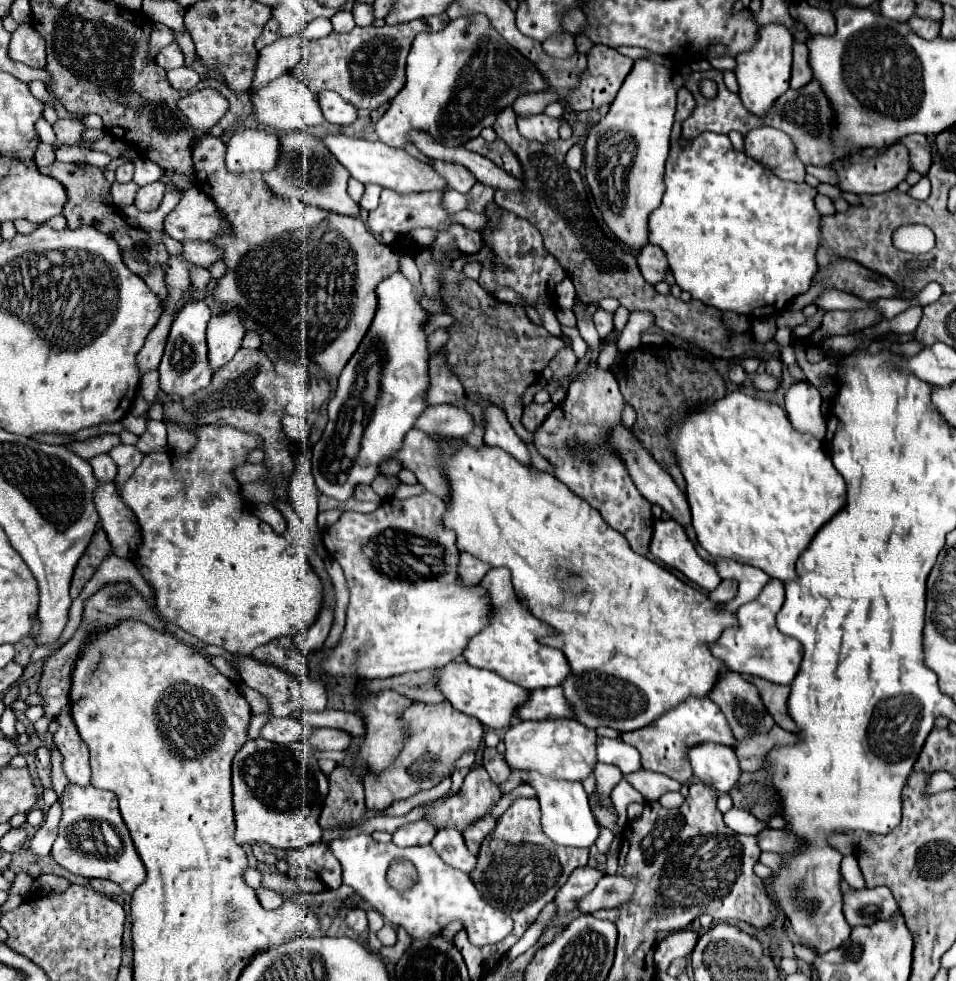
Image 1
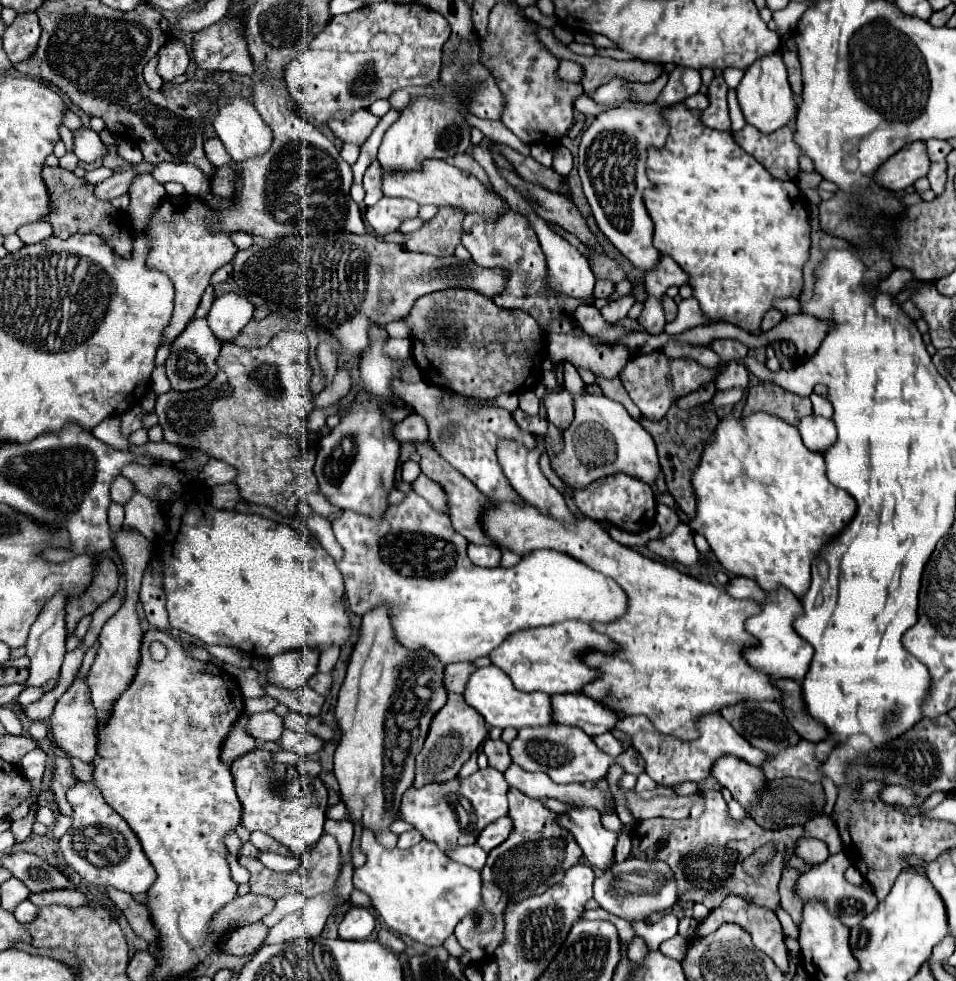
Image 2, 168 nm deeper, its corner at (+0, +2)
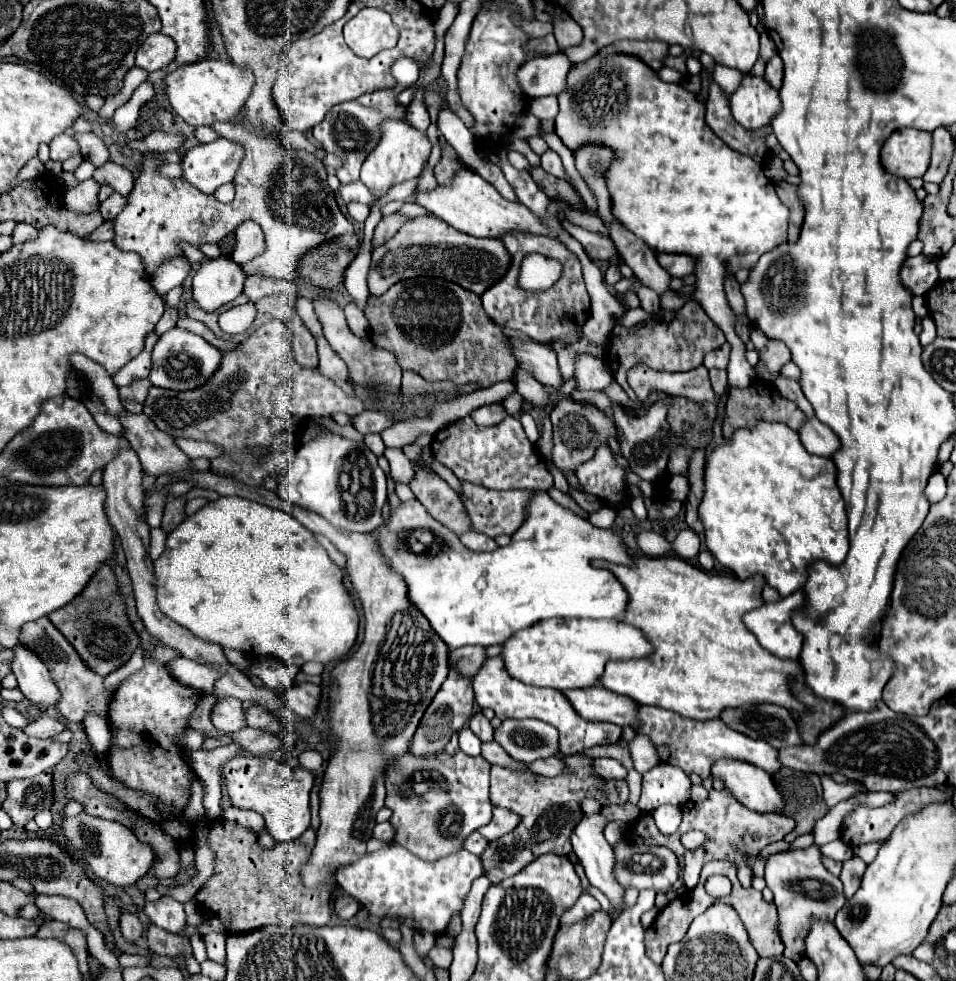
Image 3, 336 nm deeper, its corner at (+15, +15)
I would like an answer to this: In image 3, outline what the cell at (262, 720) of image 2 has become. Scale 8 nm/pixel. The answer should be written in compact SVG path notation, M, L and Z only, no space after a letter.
M237 698L217 700L211 712L211 720L213 720L213 726L221 732L237 732L245 728L245 710L241 706L241 700Z

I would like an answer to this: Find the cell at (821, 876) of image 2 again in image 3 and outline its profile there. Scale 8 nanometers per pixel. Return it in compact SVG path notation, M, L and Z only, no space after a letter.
M809 846L803 850L789 850L769 856L765 864L765 882L775 896L785 956L797 962L803 958L803 934L809 930L809 918L823 918L833 922L837 910L845 906L841 880L823 866L821 850L817 846Z

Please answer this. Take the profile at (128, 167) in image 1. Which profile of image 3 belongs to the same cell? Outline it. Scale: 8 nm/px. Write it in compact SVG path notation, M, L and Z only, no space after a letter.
M93 178L79 182L75 188L65 192L65 206L69 210L81 212L81 214L97 210L99 208L99 200L97 200L99 186L101 184L97 180L93 180Z

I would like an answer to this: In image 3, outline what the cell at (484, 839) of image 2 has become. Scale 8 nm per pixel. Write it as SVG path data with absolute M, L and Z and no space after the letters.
M495 808L493 810L493 820L487 826L481 826L479 832L481 836L485 836L487 840L497 840L503 834L511 832L515 826L519 824L519 816L505 810L505 808Z

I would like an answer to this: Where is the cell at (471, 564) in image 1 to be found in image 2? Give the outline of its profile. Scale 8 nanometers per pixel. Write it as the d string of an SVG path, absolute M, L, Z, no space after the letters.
M468 545L468 557L472 559L474 565L480 567L498 567L502 551L496 549L494 545Z

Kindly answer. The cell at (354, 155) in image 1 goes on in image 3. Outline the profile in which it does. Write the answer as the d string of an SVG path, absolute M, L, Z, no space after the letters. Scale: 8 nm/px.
M467 168L457 170L451 178L451 184L437 184L431 192L417 190L413 196L419 206L427 208L437 218L477 238L493 238L507 232L531 232L531 234L545 234L555 238L523 204L505 200L489 182L485 182L479 174Z

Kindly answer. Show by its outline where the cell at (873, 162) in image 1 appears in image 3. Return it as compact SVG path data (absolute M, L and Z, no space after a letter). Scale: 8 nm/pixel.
M901 128L895 130L881 148L881 164L899 178L923 176L931 158L931 134Z

